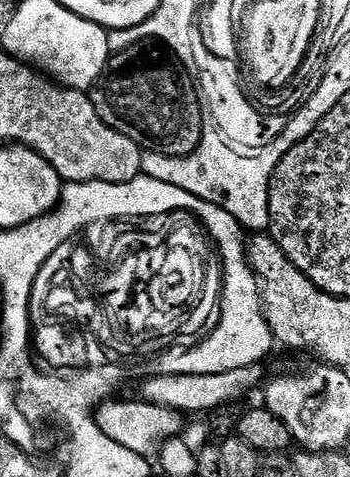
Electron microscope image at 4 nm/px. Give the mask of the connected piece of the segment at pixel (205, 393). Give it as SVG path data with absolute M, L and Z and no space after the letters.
M252 364L250 368L239 370L227 370L223 374L154 374L140 381L140 399L146 404L174 408L176 412L188 414L188 412L202 412L208 414L222 406L229 406L232 400L241 400L252 388L260 389L266 379L264 367L261 364Z

